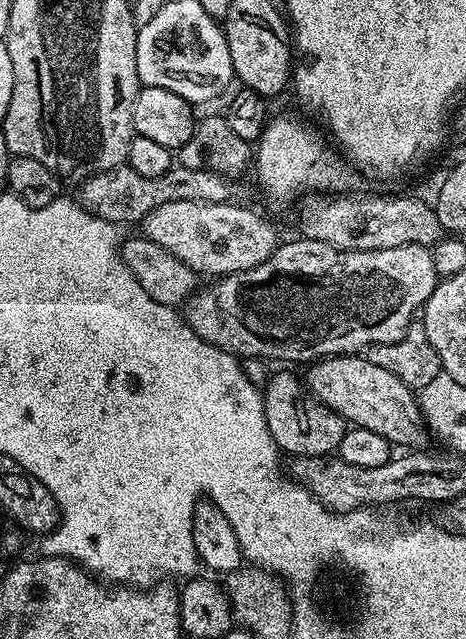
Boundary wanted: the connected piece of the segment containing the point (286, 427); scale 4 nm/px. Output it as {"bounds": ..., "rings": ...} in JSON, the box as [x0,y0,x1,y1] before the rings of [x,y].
{"bounds":[263,369,347,457],"rings":[[[281,369],[269,379],[269,384],[263,387],[263,398],[265,400],[265,416],[267,417],[267,429],[271,437],[277,443],[278,448],[286,456],[304,457],[307,455],[329,455],[336,452],[339,441],[343,441],[343,433],[347,430],[347,421],[339,413],[335,413],[327,405],[323,405],[313,396],[308,387],[300,378],[292,375],[292,370]]]}

